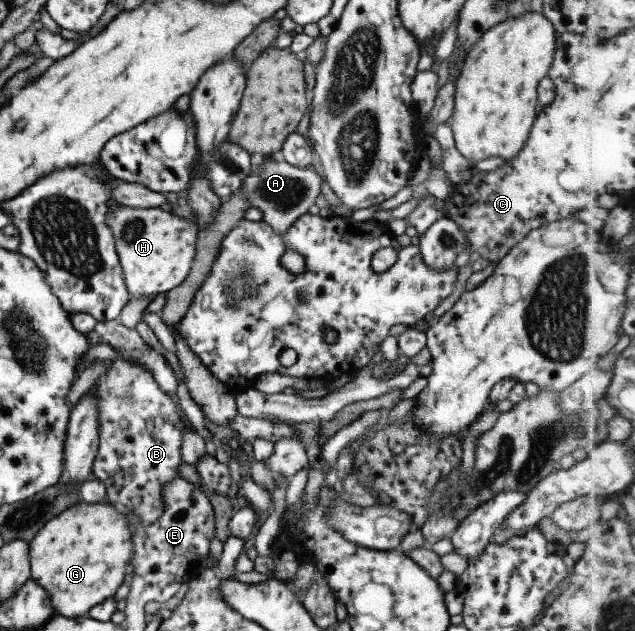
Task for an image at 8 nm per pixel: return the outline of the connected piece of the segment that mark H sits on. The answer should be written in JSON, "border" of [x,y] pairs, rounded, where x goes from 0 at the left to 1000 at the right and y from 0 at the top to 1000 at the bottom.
{"border":[[[173,330],[165,355],[175,363],[197,460],[206,472],[244,472],[288,448],[307,404],[312,358],[250,330]]]}

